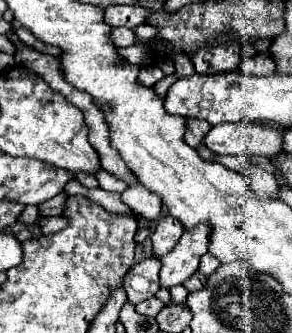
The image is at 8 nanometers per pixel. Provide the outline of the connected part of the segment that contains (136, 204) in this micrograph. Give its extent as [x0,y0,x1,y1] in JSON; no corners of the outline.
[121,184,161,220]

